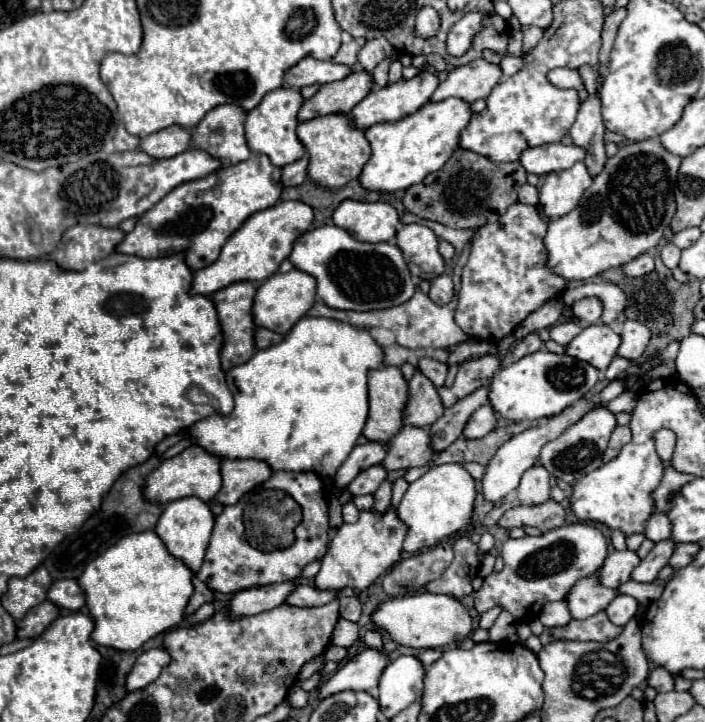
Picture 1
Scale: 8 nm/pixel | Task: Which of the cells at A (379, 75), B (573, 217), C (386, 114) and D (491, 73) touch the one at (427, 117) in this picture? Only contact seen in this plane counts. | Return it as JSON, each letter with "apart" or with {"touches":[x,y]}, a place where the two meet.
{"A":"apart","B":"apart","C":{"touches":[398,119]},"D":{"touches":[449,98]}}

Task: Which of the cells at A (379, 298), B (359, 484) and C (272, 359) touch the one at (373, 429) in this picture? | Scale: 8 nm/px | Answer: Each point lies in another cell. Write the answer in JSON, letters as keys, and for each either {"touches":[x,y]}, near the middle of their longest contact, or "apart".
{"A":"apart","B":"apart","C":{"touches":[367,396]}}

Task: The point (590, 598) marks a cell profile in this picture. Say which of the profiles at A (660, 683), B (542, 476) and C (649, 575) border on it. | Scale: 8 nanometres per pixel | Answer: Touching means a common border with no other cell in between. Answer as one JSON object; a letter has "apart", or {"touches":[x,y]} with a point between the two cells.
{"A":"apart","B":"apart","C":"apart"}

